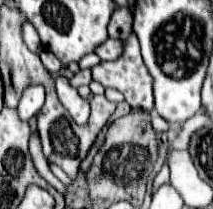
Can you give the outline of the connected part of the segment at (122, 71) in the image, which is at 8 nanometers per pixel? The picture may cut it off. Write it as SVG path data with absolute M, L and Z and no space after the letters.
M136 35L126 39L124 55L118 61L100 63L92 67L92 79L102 83L106 89L114 87L120 93L124 93L132 109L142 109L142 111L154 109L152 75L146 71Z

